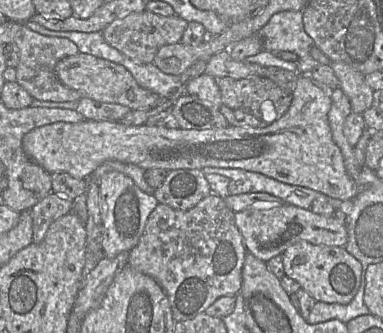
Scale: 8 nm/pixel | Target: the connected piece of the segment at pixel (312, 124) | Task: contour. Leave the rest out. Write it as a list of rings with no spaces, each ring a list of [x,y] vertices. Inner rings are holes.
[[[300,75],[292,92],[293,100],[287,112],[276,122],[265,127],[228,126],[218,129],[183,129],[148,126],[126,126],[119,121],[85,120],[77,123],[55,122],[37,127],[22,138],[25,154],[48,173],[65,172],[74,178],[88,180],[94,170],[108,160],[134,164],[145,170],[161,168],[198,169],[205,167],[236,168],[266,175],[280,182],[301,186],[331,198],[349,200],[356,196],[358,187],[346,171],[340,148],[333,140],[328,122],[332,106],[331,96],[316,86],[309,75]]]

